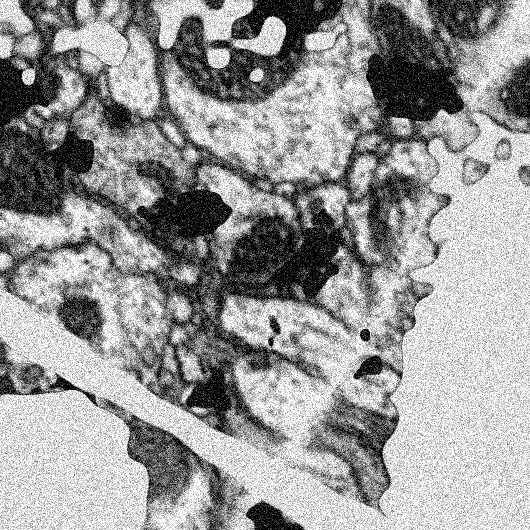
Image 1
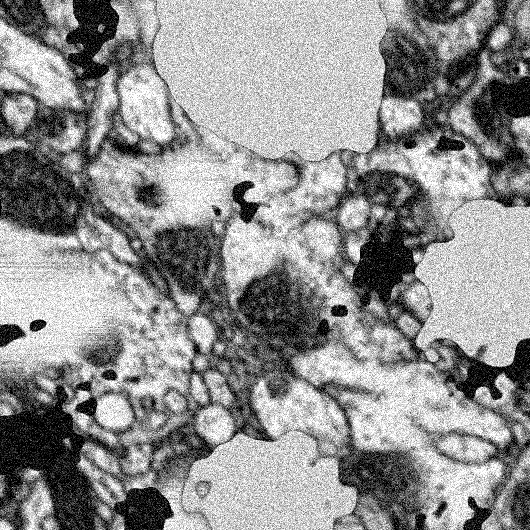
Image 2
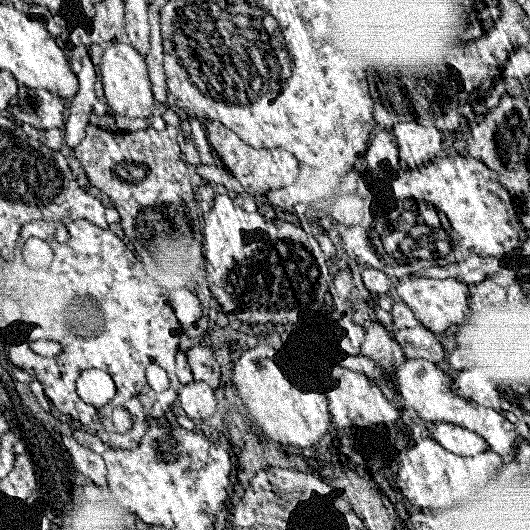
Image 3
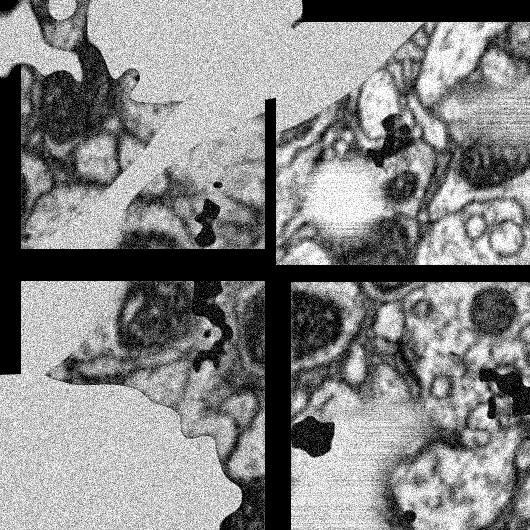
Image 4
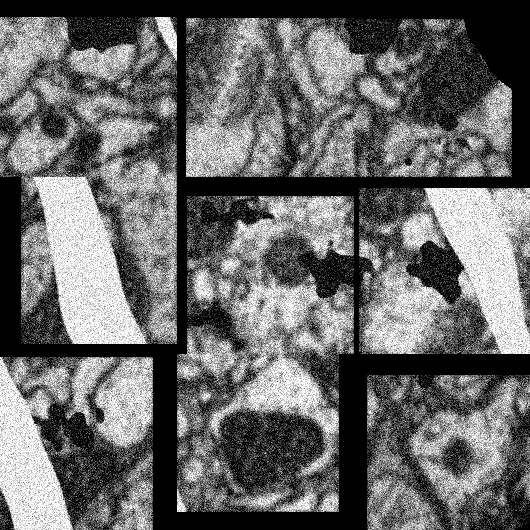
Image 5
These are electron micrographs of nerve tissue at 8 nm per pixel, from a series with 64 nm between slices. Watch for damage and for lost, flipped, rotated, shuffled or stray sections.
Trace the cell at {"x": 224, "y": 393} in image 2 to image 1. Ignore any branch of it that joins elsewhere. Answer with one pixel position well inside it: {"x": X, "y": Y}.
{"x": 190, "y": 362}

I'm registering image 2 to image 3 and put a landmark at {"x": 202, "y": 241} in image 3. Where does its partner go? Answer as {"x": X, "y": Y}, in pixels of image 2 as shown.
{"x": 220, "y": 265}

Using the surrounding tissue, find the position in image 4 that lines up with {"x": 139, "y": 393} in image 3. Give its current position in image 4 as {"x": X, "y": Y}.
{"x": 463, "y": 397}

